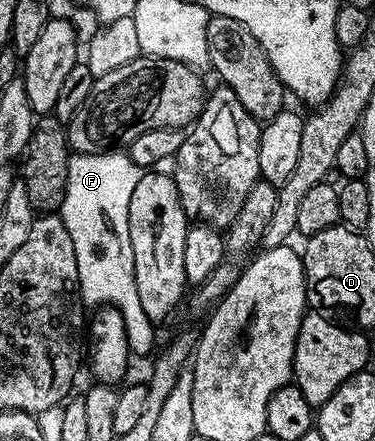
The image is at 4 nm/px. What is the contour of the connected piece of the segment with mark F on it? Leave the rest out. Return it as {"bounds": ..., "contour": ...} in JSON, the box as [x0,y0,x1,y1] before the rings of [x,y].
{"bounds":[61,151,156,353],"contour":[[[123,151],[75,153],[69,163],[61,216],[65,227],[69,227],[69,239],[73,239],[79,295],[84,306],[118,309],[127,328],[128,342],[147,353],[155,345],[156,326],[149,315],[145,315],[141,295],[137,295],[133,247],[129,239],[129,199],[143,175],[139,162]]]}

